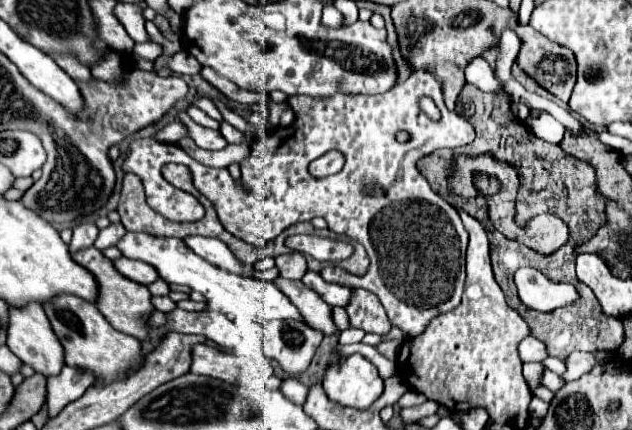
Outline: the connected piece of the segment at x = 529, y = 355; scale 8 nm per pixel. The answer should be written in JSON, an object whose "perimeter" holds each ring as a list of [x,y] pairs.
{"perimeter":[[[534,336],[524,338],[520,342],[520,346],[518,346],[518,352],[520,352],[522,362],[542,362],[544,358],[548,358],[548,352],[546,352],[544,342],[540,342]]]}

